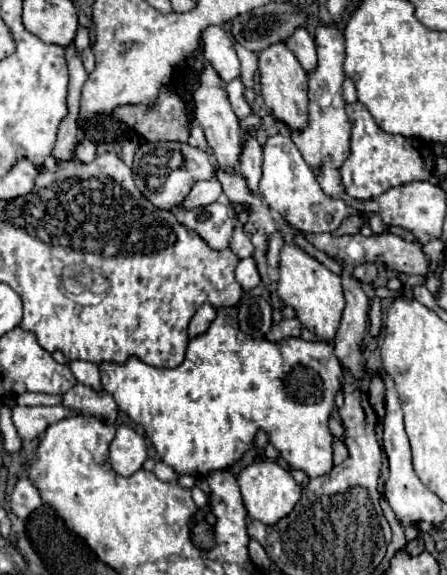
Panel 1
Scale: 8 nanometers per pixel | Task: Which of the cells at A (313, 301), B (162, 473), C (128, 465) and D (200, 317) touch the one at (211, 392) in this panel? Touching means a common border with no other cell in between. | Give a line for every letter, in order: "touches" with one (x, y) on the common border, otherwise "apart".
A: touches (324, 340)
B: touches (170, 467)
C: touches (144, 435)
D: touches (206, 328)

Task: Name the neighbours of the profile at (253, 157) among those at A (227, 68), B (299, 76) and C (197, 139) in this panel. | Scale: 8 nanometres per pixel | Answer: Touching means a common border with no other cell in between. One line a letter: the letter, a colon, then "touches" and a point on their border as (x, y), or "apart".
A: apart
B: apart
C: apart

